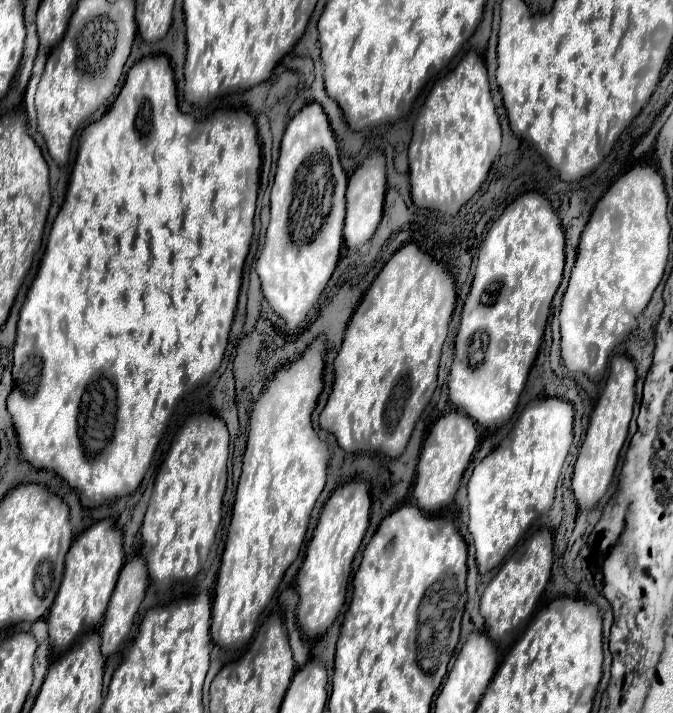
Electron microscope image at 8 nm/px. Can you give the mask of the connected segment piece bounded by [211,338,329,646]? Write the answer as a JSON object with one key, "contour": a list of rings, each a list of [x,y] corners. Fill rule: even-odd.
{"contour":[[[317,338],[299,360],[283,366],[269,380],[269,384],[263,390],[263,396],[253,406],[247,450],[243,456],[243,472],[239,478],[227,544],[215,584],[211,638],[219,646],[243,646],[251,640],[259,614],[273,598],[279,582],[285,576],[285,570],[293,564],[293,560],[301,550],[301,544],[307,534],[311,510],[325,486],[329,450],[327,444],[323,444],[315,434],[311,422],[317,396],[321,394],[323,388],[323,356],[325,356],[325,342],[323,338]]]}

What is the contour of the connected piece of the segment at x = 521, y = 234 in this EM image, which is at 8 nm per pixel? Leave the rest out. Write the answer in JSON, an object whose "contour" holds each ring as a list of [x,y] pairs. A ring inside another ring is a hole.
{"contour":[[[527,192],[513,200],[483,240],[471,292],[465,300],[461,326],[455,336],[455,360],[449,374],[449,400],[483,428],[501,426],[517,410],[547,326],[551,300],[563,278],[563,248],[565,234],[561,220],[549,200],[539,192]],[[491,284],[499,286],[497,300],[485,306],[479,298]],[[471,328],[489,334],[487,358],[477,368],[471,368],[467,358]]]}

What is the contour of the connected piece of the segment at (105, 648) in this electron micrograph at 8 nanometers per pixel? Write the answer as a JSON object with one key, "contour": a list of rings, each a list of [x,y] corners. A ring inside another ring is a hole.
{"contour":[[[143,556],[125,562],[101,626],[101,654],[105,658],[115,654],[127,638],[139,604],[145,598],[147,582],[149,578]]]}

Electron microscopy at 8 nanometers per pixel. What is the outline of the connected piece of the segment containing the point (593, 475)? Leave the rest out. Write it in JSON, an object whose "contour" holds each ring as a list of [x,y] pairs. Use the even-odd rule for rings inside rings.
{"contour":[[[613,356],[611,360],[611,372],[605,384],[605,390],[601,398],[597,400],[597,406],[591,412],[589,430],[583,440],[575,474],[573,474],[573,494],[577,498],[577,504],[581,510],[593,510],[597,502],[607,492],[609,484],[613,482],[613,474],[617,468],[619,452],[627,438],[627,428],[633,416],[633,404],[635,404],[635,364],[629,356]]]}

